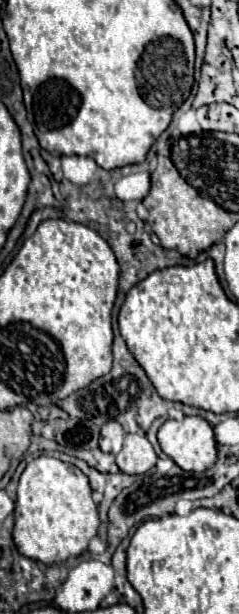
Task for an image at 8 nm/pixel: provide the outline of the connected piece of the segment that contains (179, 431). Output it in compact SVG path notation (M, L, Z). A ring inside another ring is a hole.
M199 416L167 420L159 428L157 440L161 450L185 472L205 472L217 460L213 428Z

